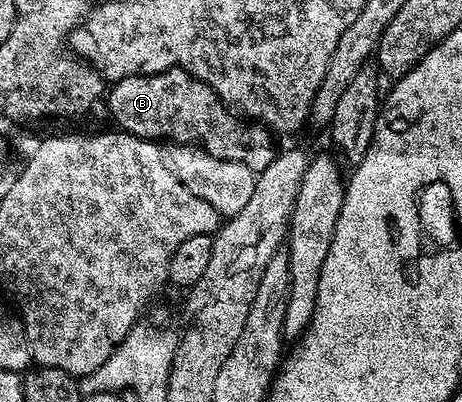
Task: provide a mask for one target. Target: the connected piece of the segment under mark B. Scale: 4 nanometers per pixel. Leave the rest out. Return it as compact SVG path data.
M169 68L166 72L157 72L151 76L129 76L123 80L113 81L105 93L105 104L111 118L118 123L115 125L121 131L155 142L170 140L169 142L174 144L192 144L221 160L240 162L255 174L262 172L264 166L268 166L268 162L272 162L276 155L275 137L270 129L263 128L261 124L251 122L227 108L226 103L209 86L182 68Z

